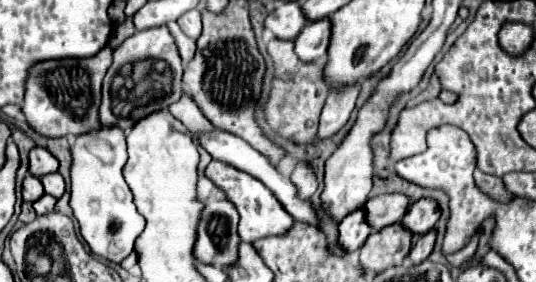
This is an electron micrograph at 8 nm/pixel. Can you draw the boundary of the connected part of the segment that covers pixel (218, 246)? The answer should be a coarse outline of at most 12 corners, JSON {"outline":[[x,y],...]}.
{"outline":[[206,176],[192,256],[226,266],[236,260],[238,212]]}

